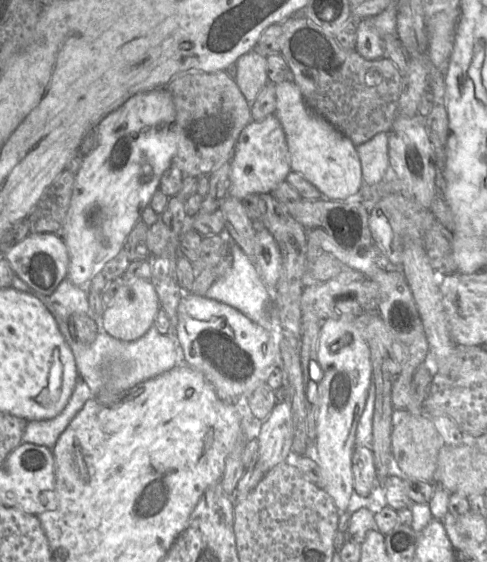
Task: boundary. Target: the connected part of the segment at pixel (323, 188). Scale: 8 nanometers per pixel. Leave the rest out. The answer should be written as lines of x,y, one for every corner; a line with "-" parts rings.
291,78
275,85
275,115
286,135
293,172
301,174
328,200
346,200
363,185
362,169
356,145
304,101
299,87

